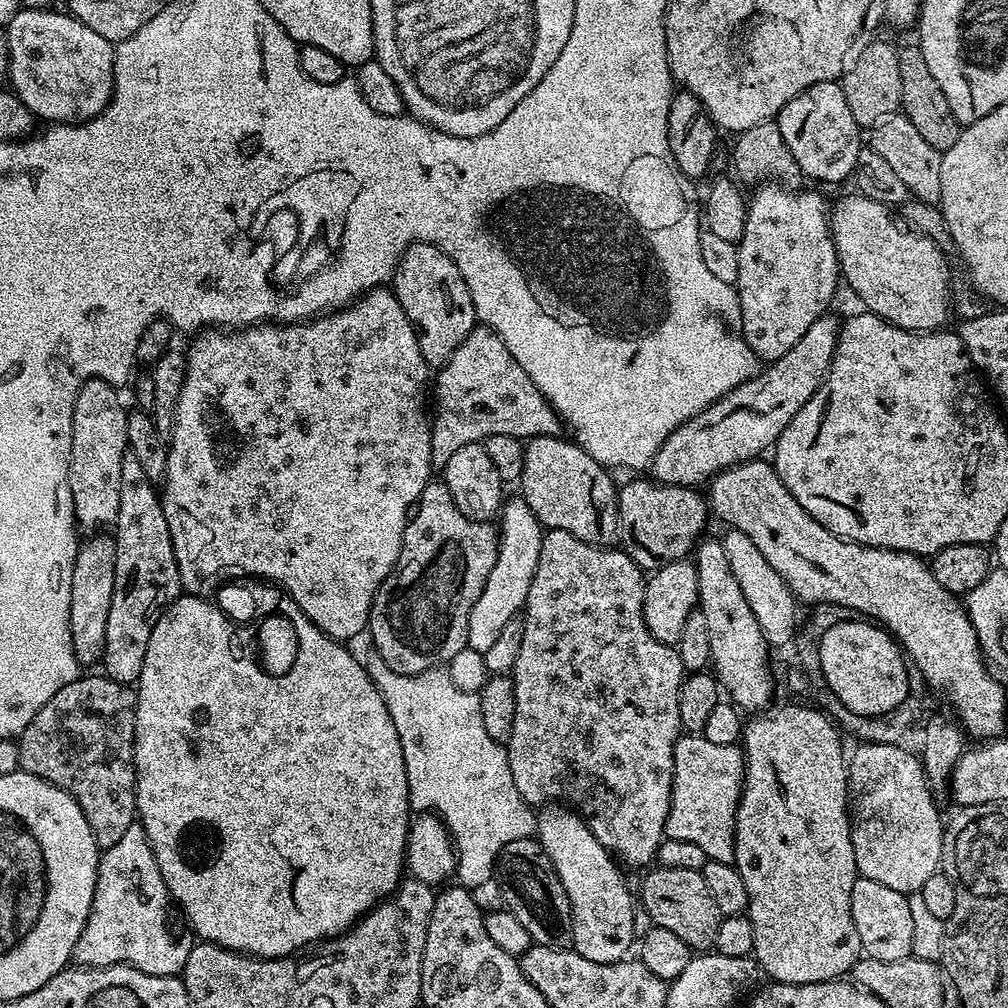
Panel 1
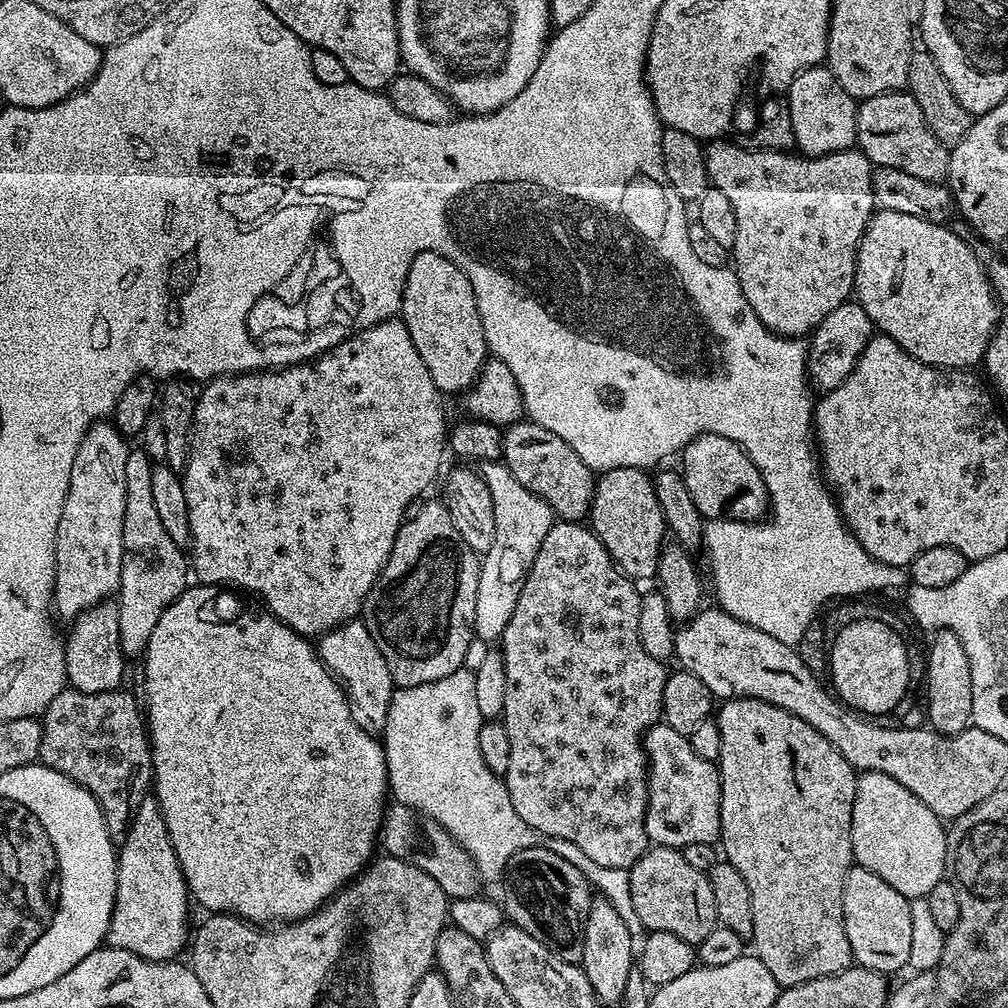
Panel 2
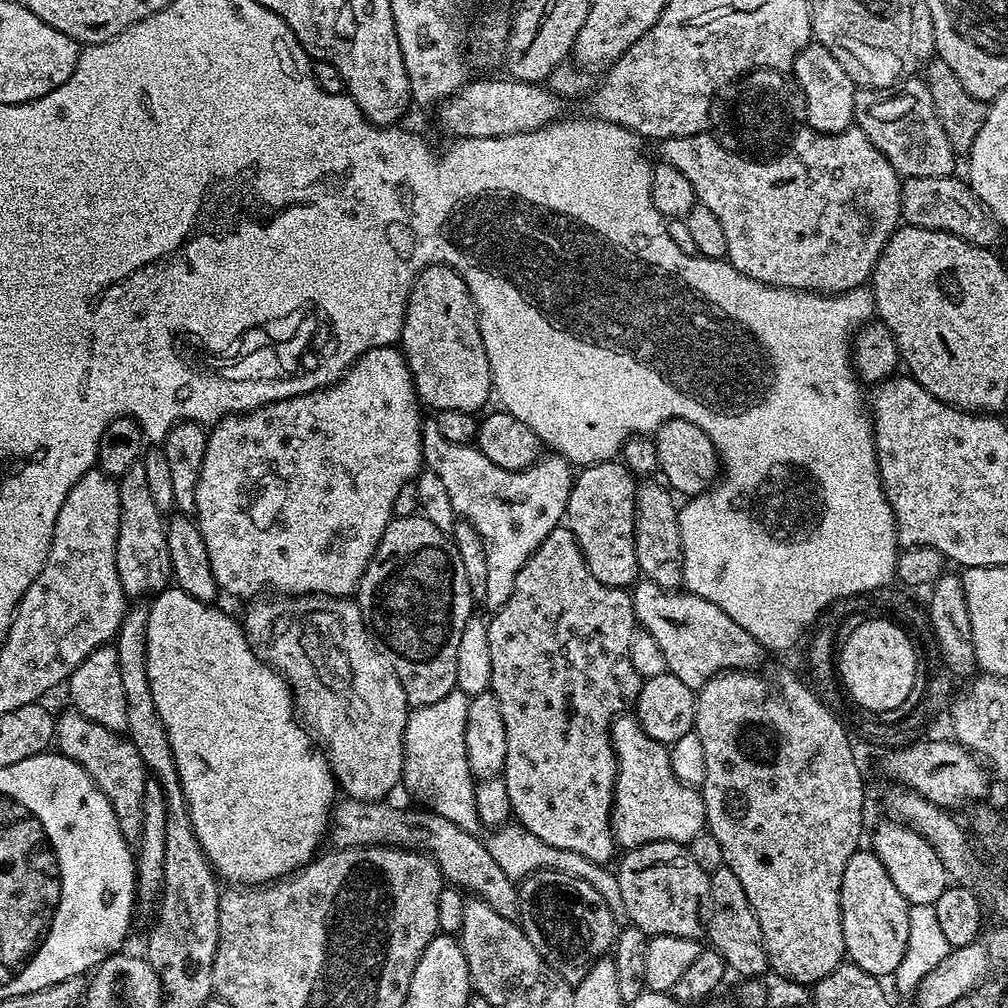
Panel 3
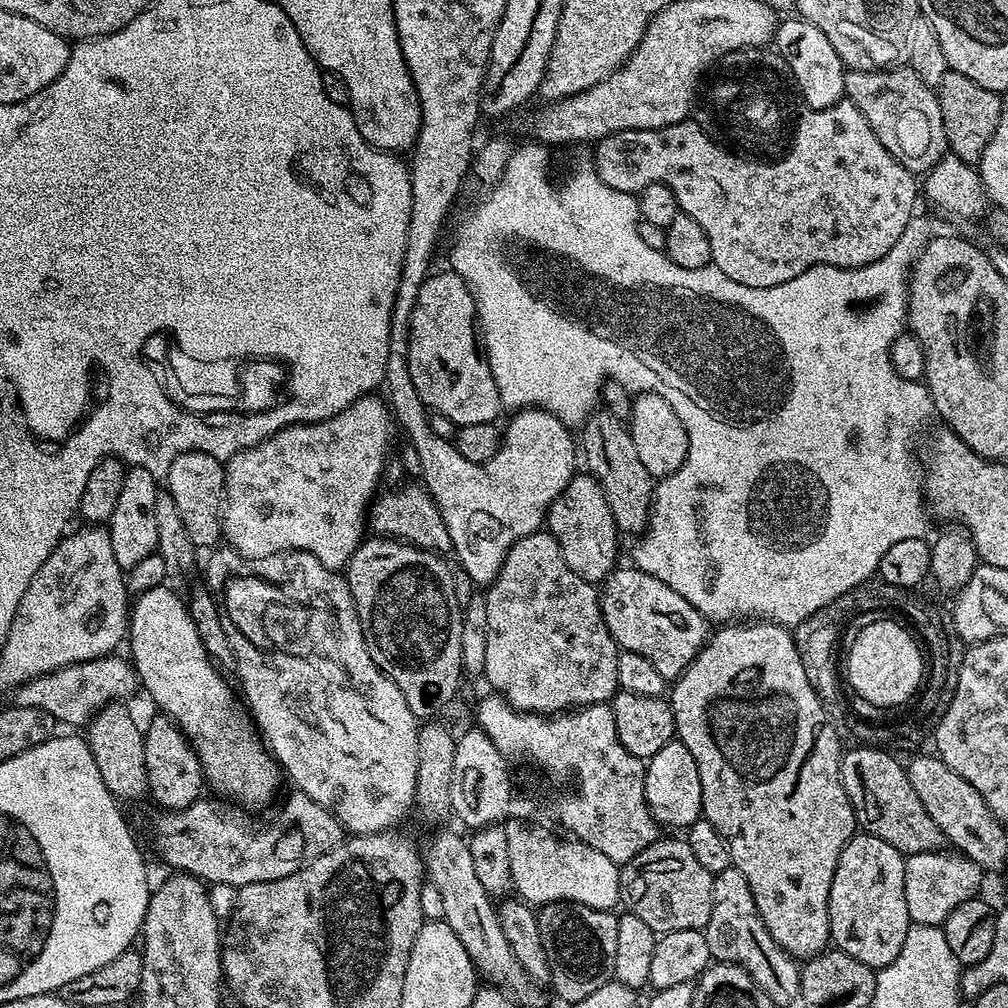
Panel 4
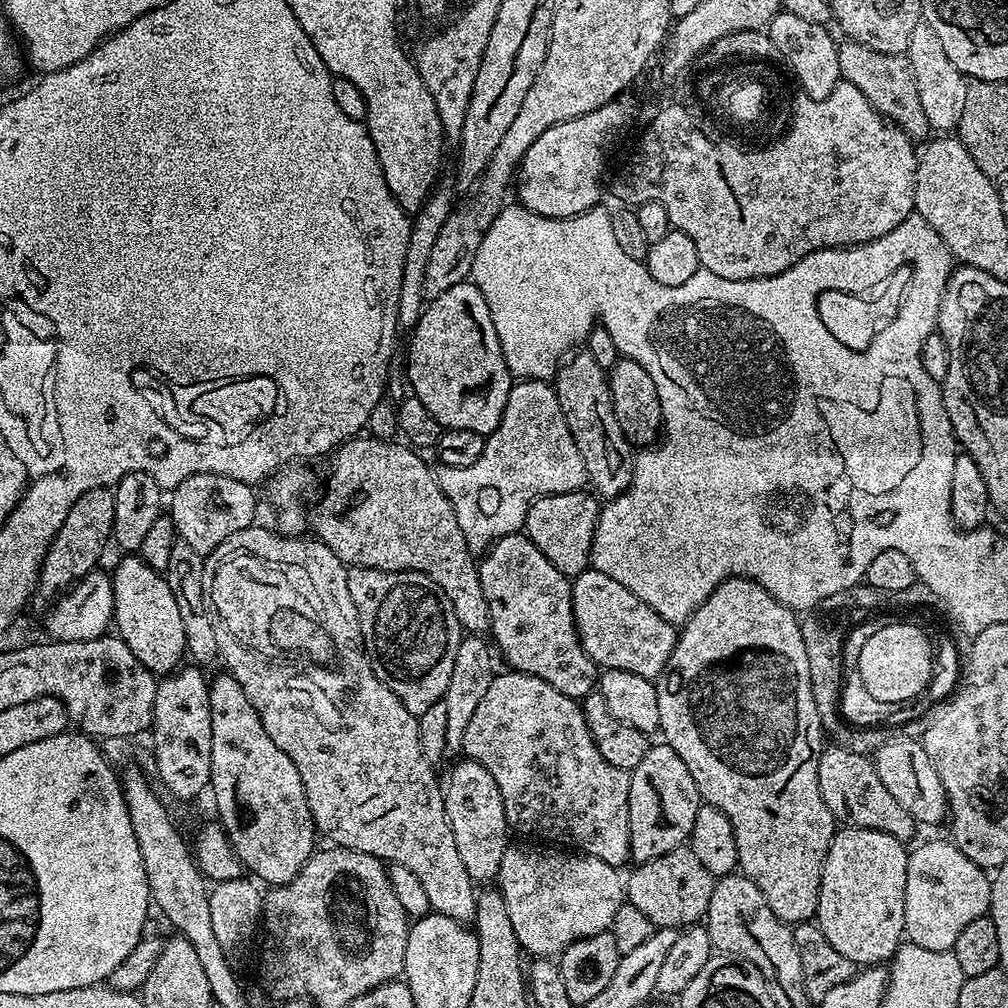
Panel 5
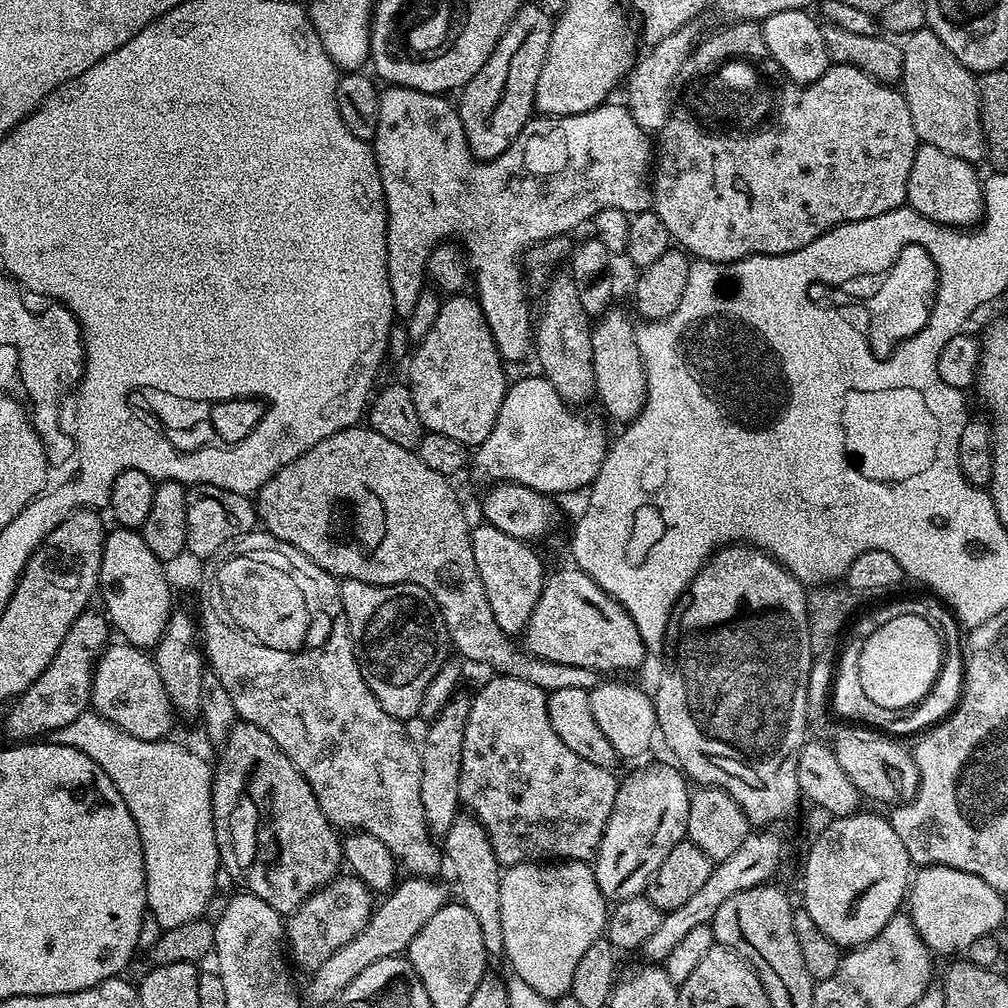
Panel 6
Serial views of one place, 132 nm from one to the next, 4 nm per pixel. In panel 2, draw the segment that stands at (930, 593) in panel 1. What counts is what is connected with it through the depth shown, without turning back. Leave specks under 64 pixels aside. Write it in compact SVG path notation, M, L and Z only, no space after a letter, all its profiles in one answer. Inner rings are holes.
M713 432L691 437L682 450L683 456L686 490L690 490L690 498L694 498L694 506L698 506L705 521L723 518L756 522L769 511L768 491L760 468L730 438Z

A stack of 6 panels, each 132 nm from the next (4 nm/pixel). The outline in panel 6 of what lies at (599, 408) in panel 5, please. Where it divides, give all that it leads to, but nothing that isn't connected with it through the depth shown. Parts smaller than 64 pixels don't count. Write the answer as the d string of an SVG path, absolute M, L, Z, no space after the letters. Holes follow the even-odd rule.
M571 275L556 276L544 292L544 313L539 313L534 324L534 360L540 363L544 379L558 390L567 404L580 406L596 394L594 382L594 346L592 345L593 321L582 308L578 286Z

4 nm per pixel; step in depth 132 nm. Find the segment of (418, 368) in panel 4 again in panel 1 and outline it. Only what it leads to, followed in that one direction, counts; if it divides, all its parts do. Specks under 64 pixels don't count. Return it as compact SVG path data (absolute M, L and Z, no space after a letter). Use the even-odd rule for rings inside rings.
M409 244L400 256L400 265L390 287L396 293L402 310L406 310L406 318L410 318L412 327L416 329L422 358L429 369L438 370L478 324L470 290L458 266L438 246Z

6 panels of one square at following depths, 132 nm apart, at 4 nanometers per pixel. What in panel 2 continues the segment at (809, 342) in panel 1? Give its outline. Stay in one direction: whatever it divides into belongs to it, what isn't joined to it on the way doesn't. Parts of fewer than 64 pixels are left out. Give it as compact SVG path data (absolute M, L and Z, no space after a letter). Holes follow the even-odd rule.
M849 298L844 301L842 306L830 310L830 314L826 314L826 318L822 318L820 325L812 329L810 343L807 345L808 378L811 387L821 393L826 393L842 386L842 382L854 370L862 350L873 335L874 326L870 322L866 310L862 310L862 306L856 303L855 299Z

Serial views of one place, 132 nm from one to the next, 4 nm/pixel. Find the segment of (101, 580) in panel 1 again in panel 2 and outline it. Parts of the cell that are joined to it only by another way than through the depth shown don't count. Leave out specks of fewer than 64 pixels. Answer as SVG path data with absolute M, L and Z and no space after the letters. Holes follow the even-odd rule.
M109 598L87 608L81 616L71 621L72 628L64 640L64 669L71 687L88 694L114 692L124 680L126 657L120 649L118 634L118 603Z

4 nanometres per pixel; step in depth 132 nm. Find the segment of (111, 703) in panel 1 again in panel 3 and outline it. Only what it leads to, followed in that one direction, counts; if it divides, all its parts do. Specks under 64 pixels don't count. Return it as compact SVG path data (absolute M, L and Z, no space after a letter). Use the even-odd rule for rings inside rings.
M67 711L56 716L55 747L60 755L78 762L78 766L82 766L82 770L86 770L86 774L90 774L90 778L94 778L94 782L100 787L102 794L106 794L114 814L120 819L120 827L124 830L124 837L130 842L139 841L144 821L142 802L144 801L144 782L146 779L142 754L138 754L138 750L132 745L132 741L128 739L127 735L110 730L106 726L98 726L98 722L90 722L90 718L86 718L81 712Z

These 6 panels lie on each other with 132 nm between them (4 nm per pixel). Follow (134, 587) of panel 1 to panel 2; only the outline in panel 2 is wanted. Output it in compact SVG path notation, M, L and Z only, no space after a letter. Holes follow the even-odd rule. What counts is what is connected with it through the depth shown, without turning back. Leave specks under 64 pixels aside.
M136 446L131 449L126 458L126 518L122 530L122 574L120 575L120 591L118 593L118 634L120 635L120 649L125 657L143 657L150 642L150 634L154 634L154 626L158 626L158 618L162 618L165 610L183 594L190 584L190 560L185 549L166 534L162 526L162 518L158 518L158 509L154 507L150 474L153 461L143 450Z

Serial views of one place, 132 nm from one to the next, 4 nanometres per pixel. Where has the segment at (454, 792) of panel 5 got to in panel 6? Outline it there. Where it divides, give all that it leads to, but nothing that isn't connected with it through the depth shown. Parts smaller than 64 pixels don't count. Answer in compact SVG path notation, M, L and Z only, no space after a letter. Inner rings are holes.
M458 818L450 826L450 830L442 838L442 856L452 867L452 876L460 887L459 903L474 914L478 922L478 930L482 930L482 942L489 957L504 956L502 942L502 901L498 899L500 893L500 878L502 866L496 861L494 850L490 846L490 838L486 830L474 818Z

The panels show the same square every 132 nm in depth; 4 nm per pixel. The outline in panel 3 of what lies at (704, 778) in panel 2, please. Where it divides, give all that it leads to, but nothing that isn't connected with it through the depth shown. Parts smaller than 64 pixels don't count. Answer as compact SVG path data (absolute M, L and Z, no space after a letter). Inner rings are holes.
M635 715L617 716L610 729L612 749L616 752L616 794L612 798L612 834L621 849L637 848L650 842L673 840L687 846L698 833L705 831L708 819L706 806L699 787L684 784L672 769L672 754L669 745L658 742L646 734L636 721Z

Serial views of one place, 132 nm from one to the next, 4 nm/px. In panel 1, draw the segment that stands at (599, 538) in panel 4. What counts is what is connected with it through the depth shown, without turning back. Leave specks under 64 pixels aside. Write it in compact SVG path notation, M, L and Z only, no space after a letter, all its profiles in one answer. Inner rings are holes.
M647 479L621 483L616 494L620 523L618 540L622 551L641 570L652 570L672 560L685 559L705 535L704 527L710 521L710 505L701 493L700 496L696 493L699 491L695 487Z

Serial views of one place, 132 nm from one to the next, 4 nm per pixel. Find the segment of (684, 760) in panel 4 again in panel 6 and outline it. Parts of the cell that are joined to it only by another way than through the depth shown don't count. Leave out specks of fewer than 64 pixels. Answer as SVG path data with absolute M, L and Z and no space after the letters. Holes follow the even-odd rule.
M648 764L645 768L630 773L621 784L619 781L615 789L614 806L610 810L606 830L594 857L598 890L602 890L604 899L609 902L641 895L647 889L658 866L662 866L662 858L666 858L666 854L670 854L670 850L674 850L674 846L688 835L686 814L690 784L679 767L668 764Z

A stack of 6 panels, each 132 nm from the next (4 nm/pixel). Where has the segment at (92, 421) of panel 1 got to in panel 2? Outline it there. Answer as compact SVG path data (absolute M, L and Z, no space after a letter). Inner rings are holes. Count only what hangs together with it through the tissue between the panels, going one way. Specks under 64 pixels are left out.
M97 422L88 428L88 433L74 454L74 466L70 470L70 486L66 490L66 502L62 506L62 518L58 518L58 530L54 542L56 577L52 591L52 608L55 615L65 622L81 616L90 606L115 597L120 591L122 574L122 530L126 518L126 458L130 451L129 441L111 422Z

